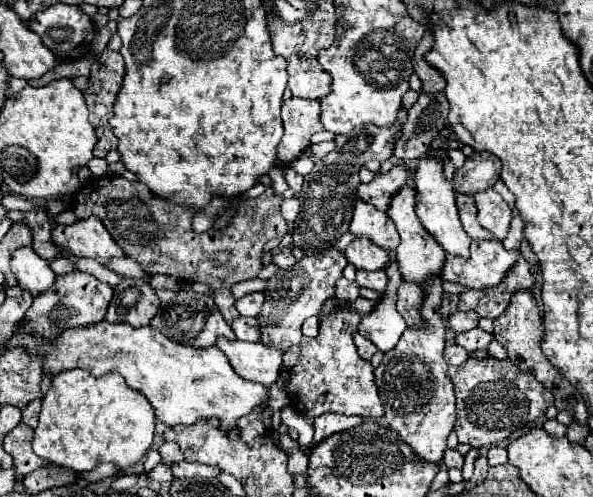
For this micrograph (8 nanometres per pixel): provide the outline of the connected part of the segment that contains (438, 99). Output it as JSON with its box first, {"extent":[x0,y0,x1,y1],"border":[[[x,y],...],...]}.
{"extent":[394,91,450,161],"border":[[[420,91],[418,101],[408,109],[408,121],[402,125],[402,135],[394,145],[394,157],[400,161],[416,161],[424,157],[432,139],[446,125],[450,103],[442,93],[426,95]]]}

